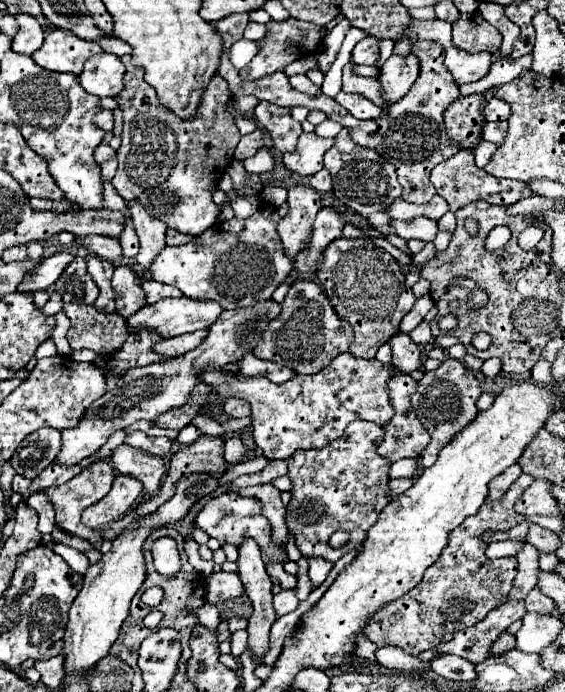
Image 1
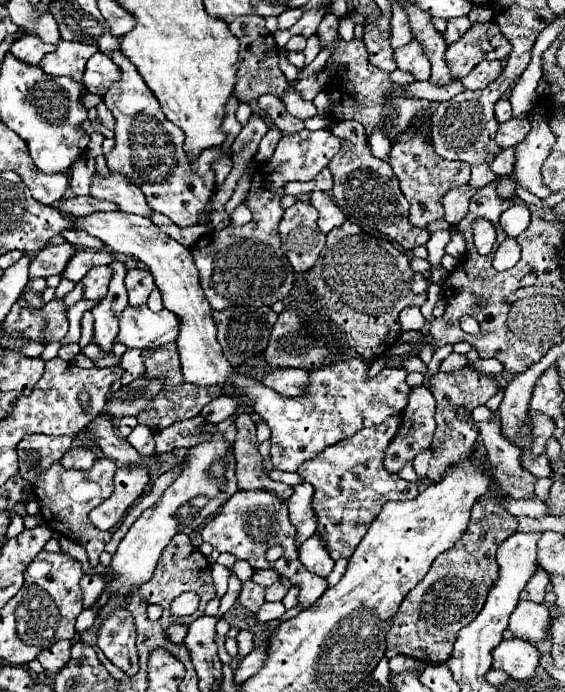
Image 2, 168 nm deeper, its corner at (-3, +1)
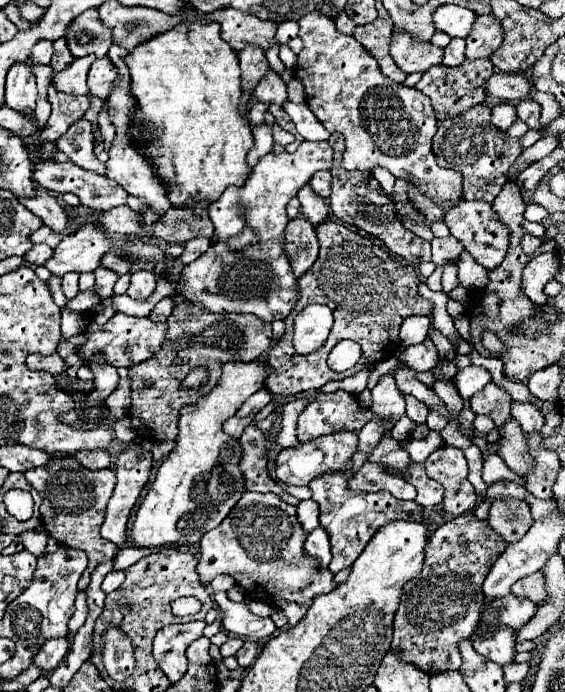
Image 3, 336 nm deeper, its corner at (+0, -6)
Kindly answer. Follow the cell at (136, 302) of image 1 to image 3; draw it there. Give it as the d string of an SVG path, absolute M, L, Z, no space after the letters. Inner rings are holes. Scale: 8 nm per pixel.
M138 270L132 274L132 282L128 286L128 296L134 300L148 300L148 296L156 288L156 274L148 270Z

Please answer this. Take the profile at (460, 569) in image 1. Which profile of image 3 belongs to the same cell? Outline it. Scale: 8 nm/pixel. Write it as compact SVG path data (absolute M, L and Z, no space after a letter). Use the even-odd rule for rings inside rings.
M470 512L444 522L426 544L422 574L404 586L394 616L392 652L426 674L458 670L462 666L458 642L472 636L480 622L484 608L482 582L506 546L508 542L486 520L476 520Z

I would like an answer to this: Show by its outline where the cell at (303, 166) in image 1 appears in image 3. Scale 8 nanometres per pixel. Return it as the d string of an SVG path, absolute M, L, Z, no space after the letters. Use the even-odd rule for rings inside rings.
M302 142L300 150L294 154L282 152L282 154L266 154L250 172L244 186L228 186L224 194L208 206L208 214L214 216L216 222L216 240L210 244L210 248L182 270L182 284L177 286L177 293L186 300L200 304L208 308L210 312L236 312L236 314L254 314L264 322L272 320L284 320L290 310L296 304L298 284L296 276L288 264L288 258L284 254L284 228L288 224L286 216L286 204L292 196L298 194L298 190L320 170L332 168L332 148L328 142ZM244 228L252 228L252 232L258 236L256 244L248 244L242 250L232 250L228 246L228 240L236 234L240 234Z

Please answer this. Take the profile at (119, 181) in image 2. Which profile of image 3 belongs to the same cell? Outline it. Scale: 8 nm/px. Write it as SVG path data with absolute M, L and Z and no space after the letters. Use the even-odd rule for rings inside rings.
M40 160L34 166L34 176L32 178L46 190L60 192L60 194L66 194L66 192L76 194L80 198L80 204L84 204L88 208L94 208L94 210L108 210L108 208L114 208L114 206L122 206L128 200L128 192L124 192L124 188L120 188L120 184L116 184L114 180L110 180L106 176L100 176L96 172L84 170L84 168L76 166L74 162L60 164L60 162L54 162L54 160Z

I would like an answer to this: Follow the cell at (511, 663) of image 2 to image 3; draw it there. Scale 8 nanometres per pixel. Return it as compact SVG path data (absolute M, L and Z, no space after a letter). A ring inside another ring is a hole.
M498 628L492 638L488 640L480 640L480 636L476 636L476 632L470 636L472 638L472 644L474 644L474 650L478 654L482 654L484 658L500 664L500 666L506 666L506 664L514 664L514 646L516 646L516 632L512 632L510 628Z

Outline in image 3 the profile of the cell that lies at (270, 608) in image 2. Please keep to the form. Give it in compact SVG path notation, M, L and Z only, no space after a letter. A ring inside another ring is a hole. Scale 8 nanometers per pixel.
M216 592L214 598L220 608L224 630L242 638L260 638L260 640L270 638L276 632L276 624L272 622L272 618L254 616L244 602L228 600L226 592Z

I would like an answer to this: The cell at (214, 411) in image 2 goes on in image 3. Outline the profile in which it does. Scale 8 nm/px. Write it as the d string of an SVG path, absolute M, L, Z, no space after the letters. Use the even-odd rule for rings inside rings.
M266 388L258 390L254 396L250 396L250 398L244 402L244 406L240 408L240 412L236 412L236 418L246 418L246 416L252 416L252 414L260 412L270 400L272 400L272 396L270 396L270 392L268 392Z

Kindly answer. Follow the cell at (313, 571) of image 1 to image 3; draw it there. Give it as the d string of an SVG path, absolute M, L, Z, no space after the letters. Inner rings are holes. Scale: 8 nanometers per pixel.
M316 528L314 532L308 534L304 542L304 552L316 560L320 560L320 568L328 568L330 564L330 544L328 544L328 534L324 528Z

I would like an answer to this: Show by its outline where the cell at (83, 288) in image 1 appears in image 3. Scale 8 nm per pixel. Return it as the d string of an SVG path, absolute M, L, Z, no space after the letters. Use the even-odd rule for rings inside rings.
M96 268L94 276L96 276L94 292L96 292L102 300L110 298L110 296L114 294L112 288L114 288L114 284L116 284L116 280L118 280L118 274L112 272L112 270L106 270L106 268Z

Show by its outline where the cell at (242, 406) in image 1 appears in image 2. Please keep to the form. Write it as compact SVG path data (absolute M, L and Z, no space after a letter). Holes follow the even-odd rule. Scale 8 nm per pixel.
M249 413L237 415L237 439L235 439L235 457L237 457L237 485L243 491L249 489L269 489L281 499L289 499L293 487L269 479L263 467L263 459L257 451L255 423Z

